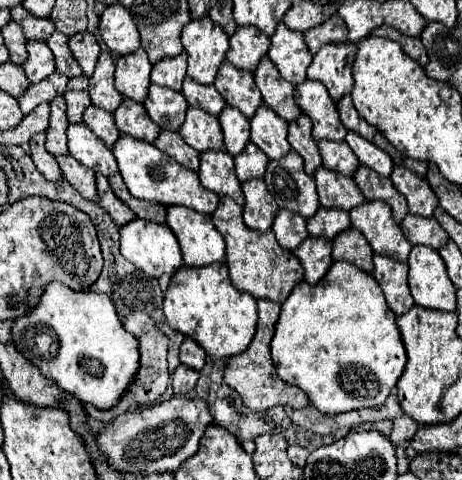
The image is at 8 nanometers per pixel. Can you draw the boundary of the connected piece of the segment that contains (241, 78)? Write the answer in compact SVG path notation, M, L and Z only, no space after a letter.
M223 61L215 79L215 89L227 101L227 105L239 109L245 117L253 117L253 113L263 103L261 93L253 81L253 73L241 71L229 61Z

